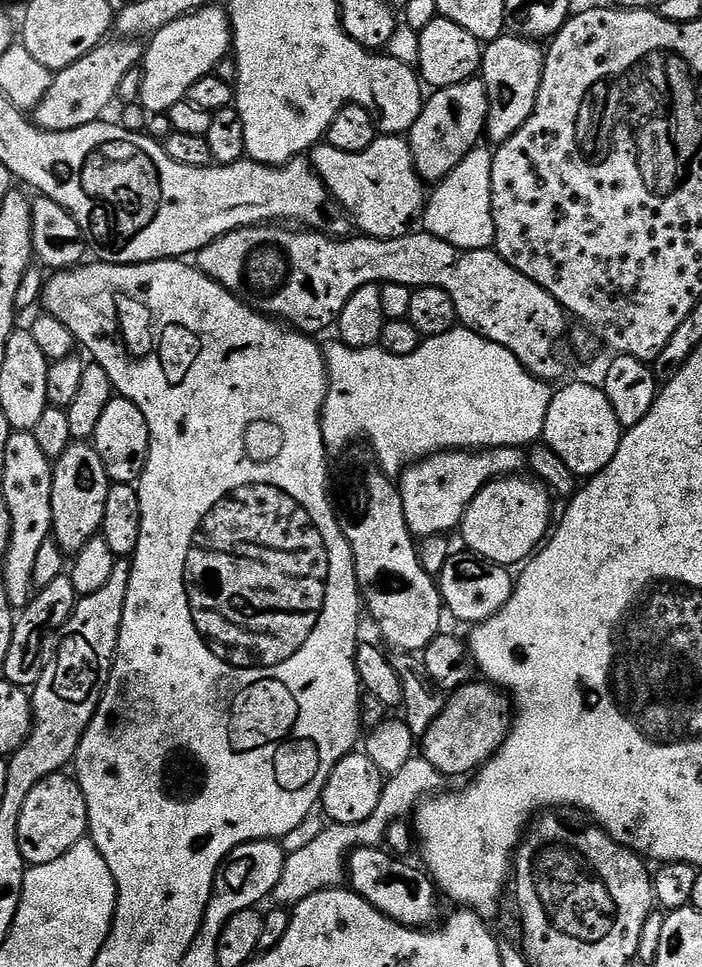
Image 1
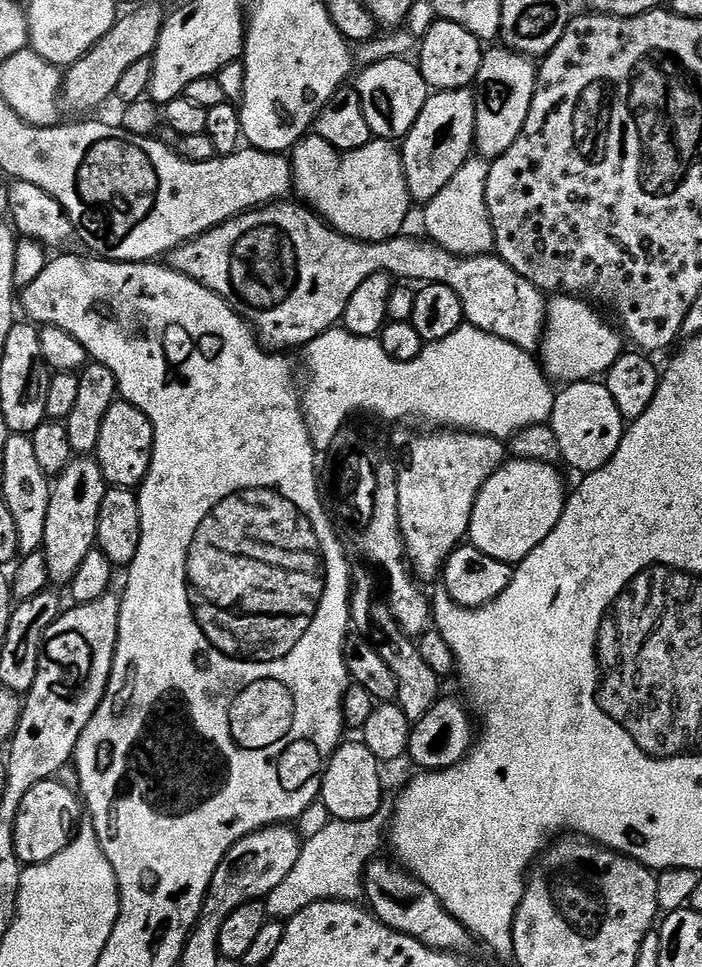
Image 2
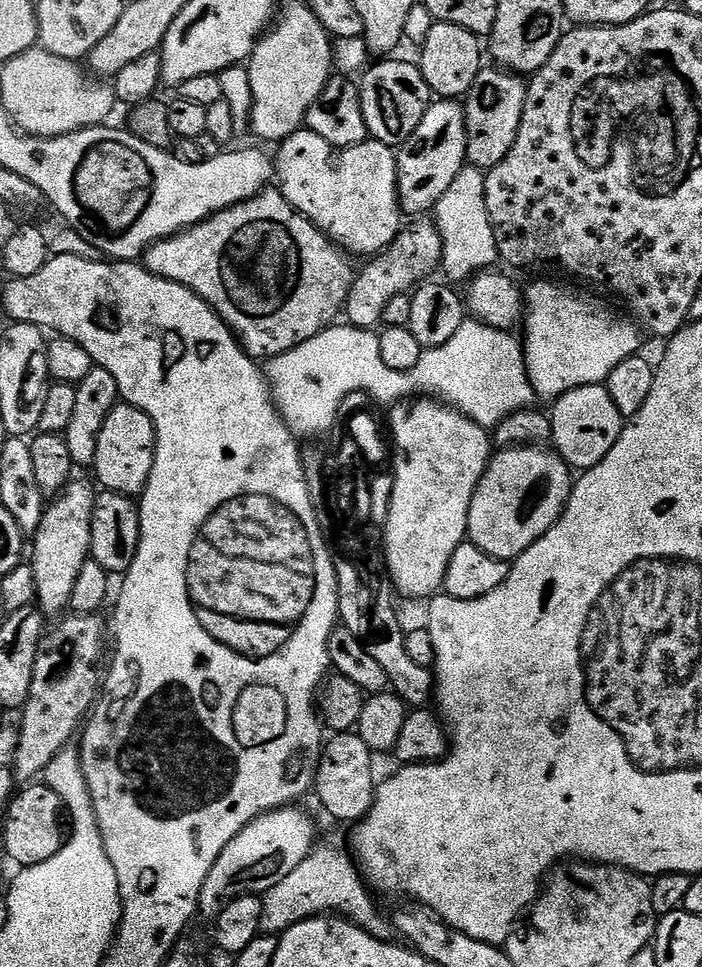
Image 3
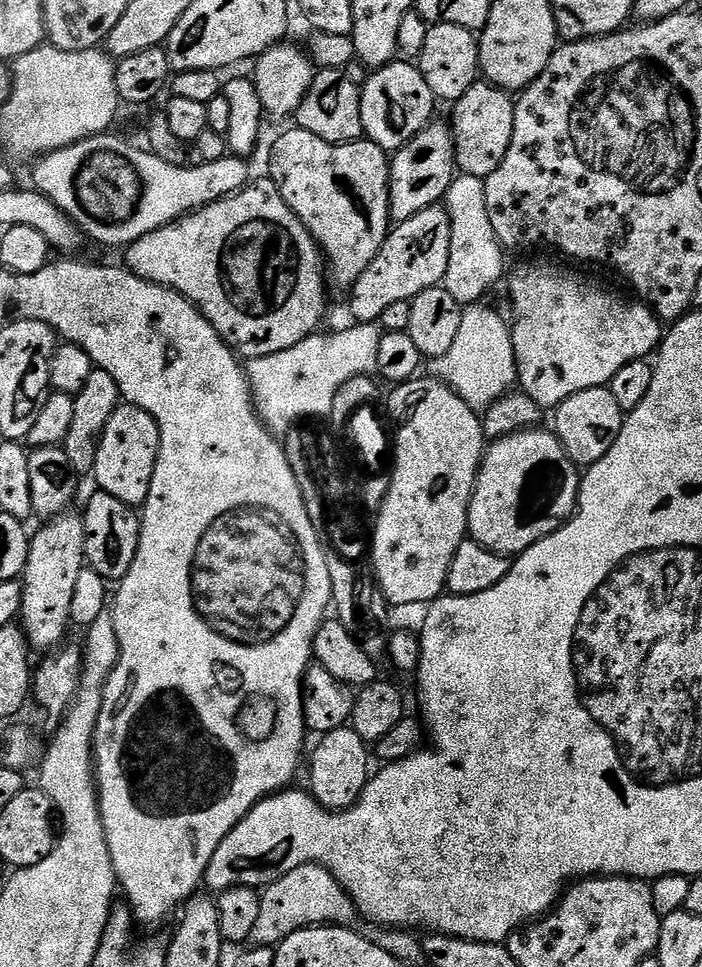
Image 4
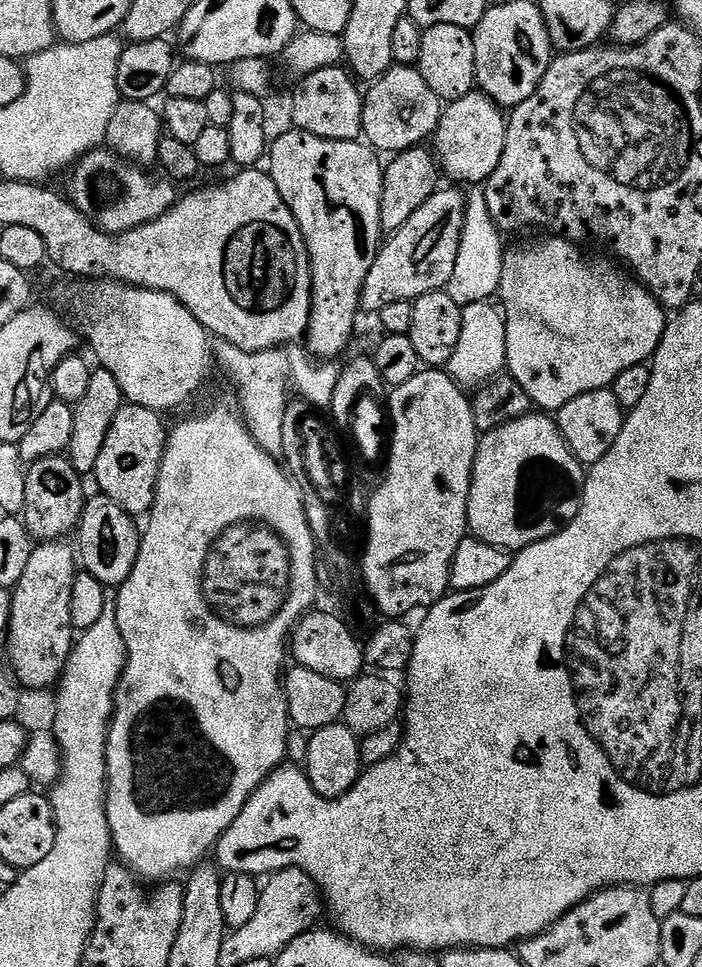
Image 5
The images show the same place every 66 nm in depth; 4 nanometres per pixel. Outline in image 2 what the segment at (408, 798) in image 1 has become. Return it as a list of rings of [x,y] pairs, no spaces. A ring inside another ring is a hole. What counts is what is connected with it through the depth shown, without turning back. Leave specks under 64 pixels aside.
[[[384,810],[358,822],[329,819],[326,830],[318,830],[318,834],[301,843],[298,860],[290,866],[290,874],[266,898],[267,915],[273,921],[287,922],[319,900],[359,901],[364,896],[364,870],[379,853],[376,851],[380,848],[380,835],[383,832],[385,835],[389,820],[389,813]]]

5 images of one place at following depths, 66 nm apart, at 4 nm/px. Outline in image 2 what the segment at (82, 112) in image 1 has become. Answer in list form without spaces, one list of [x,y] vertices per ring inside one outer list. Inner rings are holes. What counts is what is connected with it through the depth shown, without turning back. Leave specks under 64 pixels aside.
[[[144,4],[133,12],[117,19],[116,24],[77,64],[67,69],[62,76],[62,104],[72,112],[88,112],[99,104],[115,97],[118,81],[134,62],[149,59],[158,46],[160,31],[164,28],[166,12],[156,4]]]

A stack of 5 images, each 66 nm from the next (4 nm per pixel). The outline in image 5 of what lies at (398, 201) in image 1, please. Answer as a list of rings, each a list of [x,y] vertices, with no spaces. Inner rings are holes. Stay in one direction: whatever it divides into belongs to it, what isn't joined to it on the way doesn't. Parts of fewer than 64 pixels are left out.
[[[295,126],[289,129],[271,141],[266,164],[278,194],[282,194],[282,202],[290,206],[302,230],[312,264],[312,313],[306,348],[313,357],[332,362],[352,340],[356,315],[362,312],[362,286],[385,235],[382,230],[385,165],[360,140],[327,140]]]

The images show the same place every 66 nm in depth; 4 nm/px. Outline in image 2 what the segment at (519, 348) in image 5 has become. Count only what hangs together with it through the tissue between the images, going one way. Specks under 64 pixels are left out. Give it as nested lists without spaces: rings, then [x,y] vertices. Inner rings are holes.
[[[567,294],[553,295],[547,301],[544,338],[538,356],[549,381],[561,380],[559,383],[567,386],[583,380],[596,380],[603,377],[610,366],[614,366],[618,357],[624,355],[625,337],[595,311],[599,312],[591,303]]]

